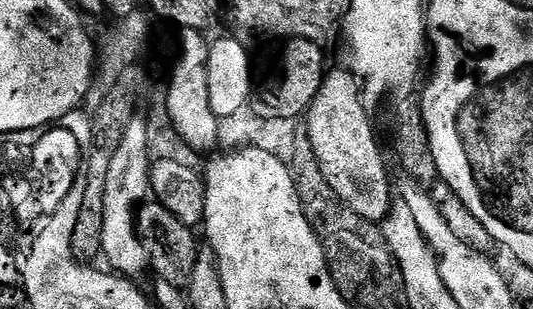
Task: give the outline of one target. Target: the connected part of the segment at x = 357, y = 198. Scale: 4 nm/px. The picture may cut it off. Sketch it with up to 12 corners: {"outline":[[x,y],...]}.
{"outline":[[330,70],[307,112],[327,185],[362,221],[395,193],[353,74]]}

